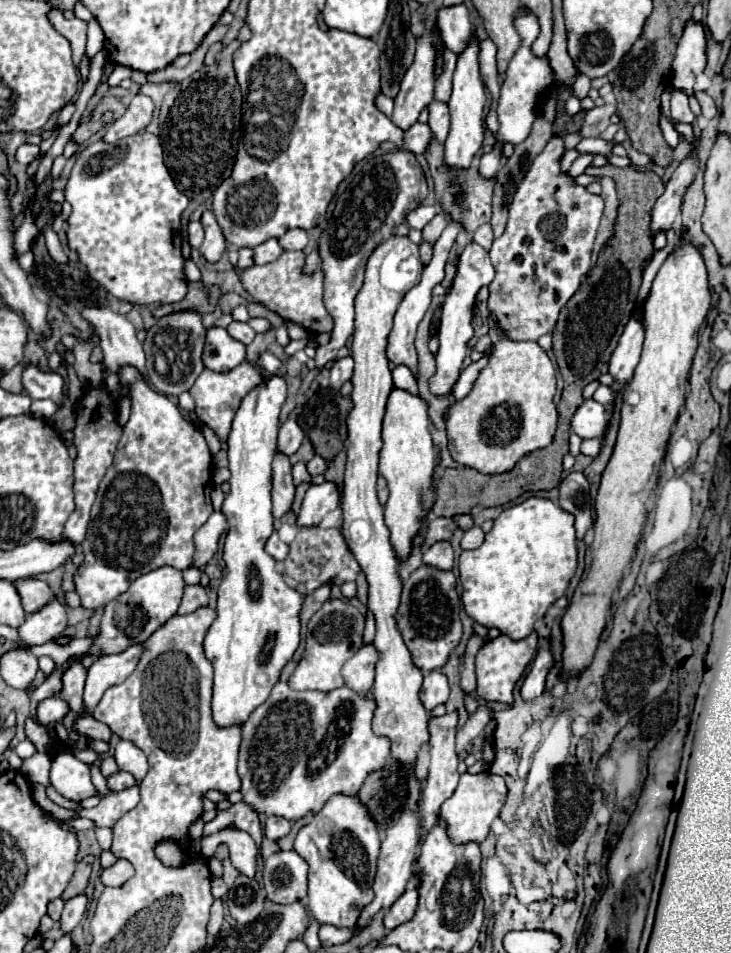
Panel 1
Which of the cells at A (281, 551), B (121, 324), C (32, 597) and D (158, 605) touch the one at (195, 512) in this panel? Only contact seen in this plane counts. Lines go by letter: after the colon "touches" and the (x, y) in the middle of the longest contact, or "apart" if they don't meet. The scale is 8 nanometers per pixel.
A: apart
B: touches (131, 366)
C: apart
D: touches (137, 578)

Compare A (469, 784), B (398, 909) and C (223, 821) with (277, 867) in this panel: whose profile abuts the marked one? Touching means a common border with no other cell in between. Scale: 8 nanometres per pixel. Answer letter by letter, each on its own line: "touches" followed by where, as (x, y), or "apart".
A: apart
B: apart
C: touches (262, 873)

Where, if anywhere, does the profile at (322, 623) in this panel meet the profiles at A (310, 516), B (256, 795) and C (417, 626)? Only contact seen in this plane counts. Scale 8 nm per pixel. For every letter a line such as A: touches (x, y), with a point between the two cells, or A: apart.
A: apart
B: touches (313, 689)
C: apart

